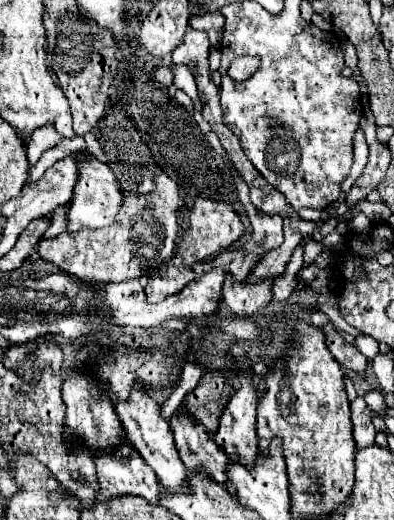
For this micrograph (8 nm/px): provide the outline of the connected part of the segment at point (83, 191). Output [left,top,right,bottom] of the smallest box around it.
[67,156,123,232]

